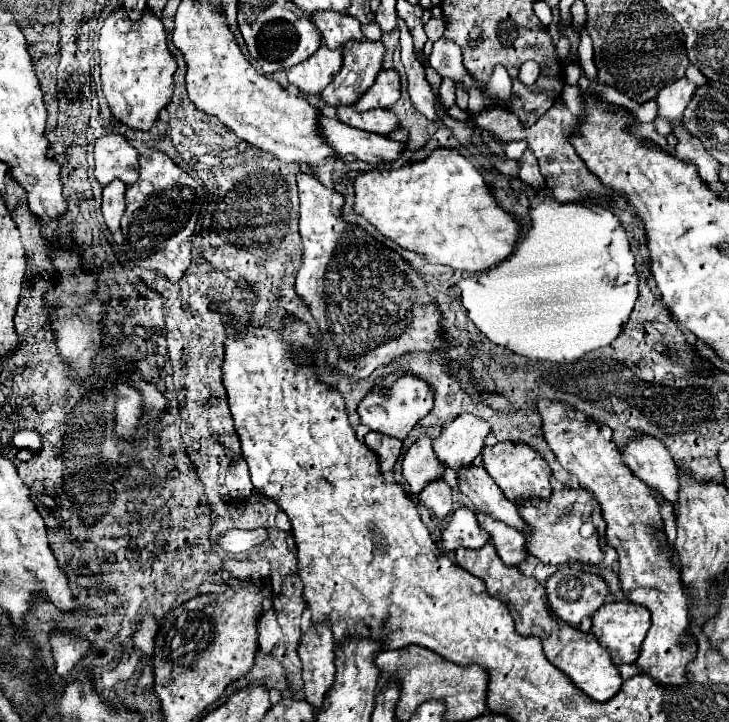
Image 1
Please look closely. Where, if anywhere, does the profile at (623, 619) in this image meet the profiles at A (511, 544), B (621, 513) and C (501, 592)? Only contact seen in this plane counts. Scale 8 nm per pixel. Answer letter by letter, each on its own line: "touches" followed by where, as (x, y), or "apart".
A: apart
B: touches (648, 628)
C: touches (605, 648)

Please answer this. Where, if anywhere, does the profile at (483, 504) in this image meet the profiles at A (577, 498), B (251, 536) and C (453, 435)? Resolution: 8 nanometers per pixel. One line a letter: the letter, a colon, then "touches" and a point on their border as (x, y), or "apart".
A: touches (524, 521)
B: apart
C: touches (464, 467)

